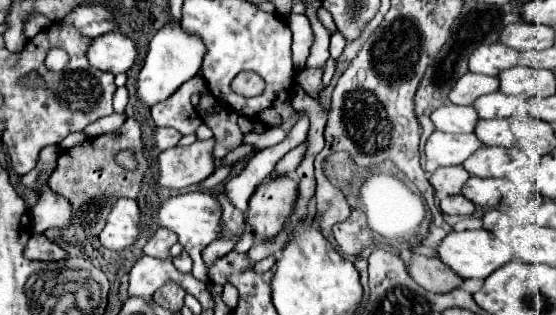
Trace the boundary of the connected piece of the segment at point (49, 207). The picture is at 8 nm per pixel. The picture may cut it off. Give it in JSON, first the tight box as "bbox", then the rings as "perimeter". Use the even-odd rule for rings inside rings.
{"bbox":[30,174,72,234],"perimeter":[[[48,174],[40,176],[40,198],[38,204],[30,210],[32,214],[32,230],[42,234],[48,228],[66,228],[72,222],[72,206],[66,198],[52,192],[48,186]]]}

